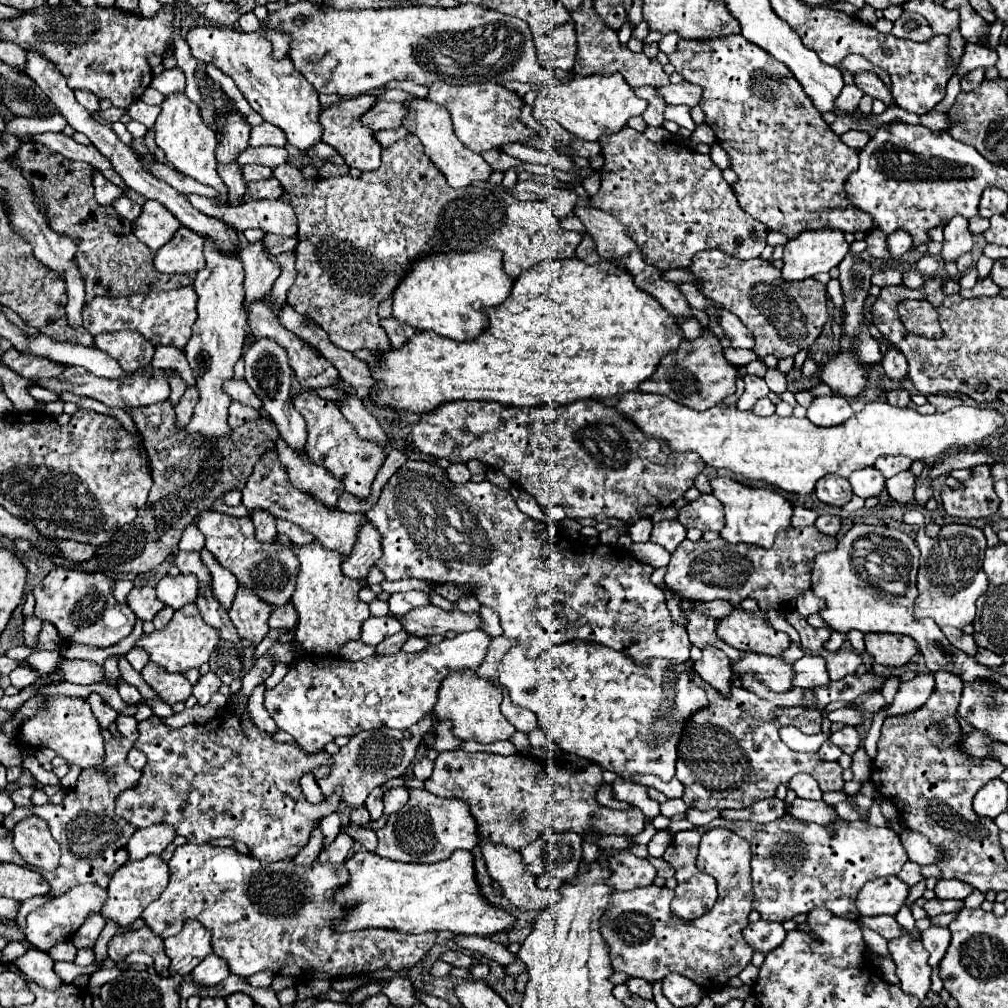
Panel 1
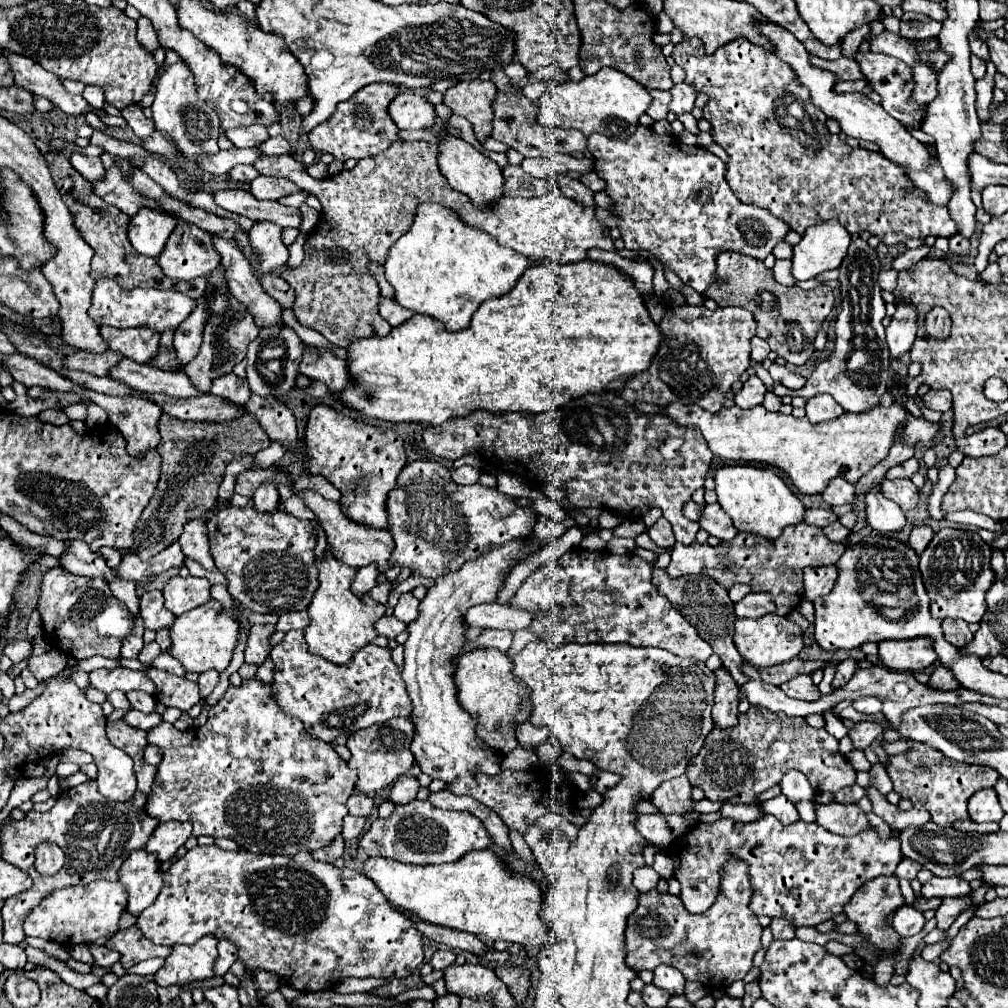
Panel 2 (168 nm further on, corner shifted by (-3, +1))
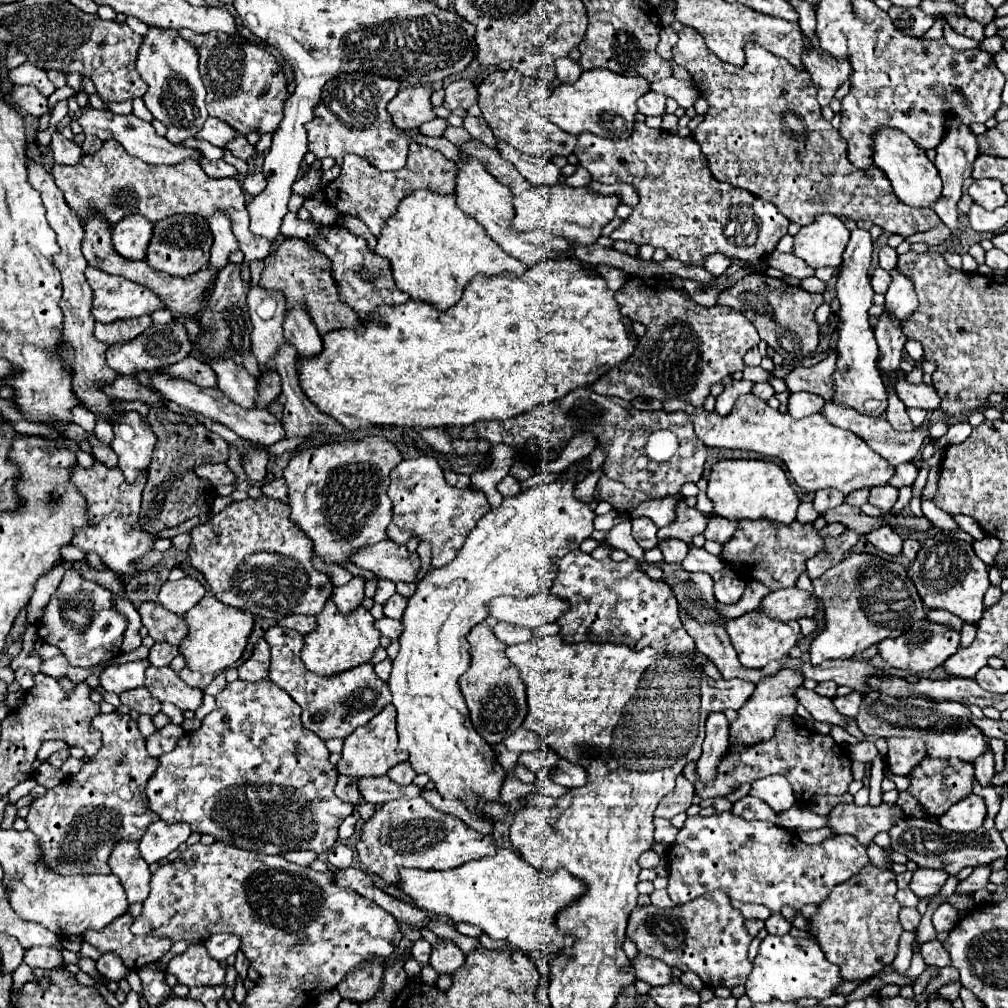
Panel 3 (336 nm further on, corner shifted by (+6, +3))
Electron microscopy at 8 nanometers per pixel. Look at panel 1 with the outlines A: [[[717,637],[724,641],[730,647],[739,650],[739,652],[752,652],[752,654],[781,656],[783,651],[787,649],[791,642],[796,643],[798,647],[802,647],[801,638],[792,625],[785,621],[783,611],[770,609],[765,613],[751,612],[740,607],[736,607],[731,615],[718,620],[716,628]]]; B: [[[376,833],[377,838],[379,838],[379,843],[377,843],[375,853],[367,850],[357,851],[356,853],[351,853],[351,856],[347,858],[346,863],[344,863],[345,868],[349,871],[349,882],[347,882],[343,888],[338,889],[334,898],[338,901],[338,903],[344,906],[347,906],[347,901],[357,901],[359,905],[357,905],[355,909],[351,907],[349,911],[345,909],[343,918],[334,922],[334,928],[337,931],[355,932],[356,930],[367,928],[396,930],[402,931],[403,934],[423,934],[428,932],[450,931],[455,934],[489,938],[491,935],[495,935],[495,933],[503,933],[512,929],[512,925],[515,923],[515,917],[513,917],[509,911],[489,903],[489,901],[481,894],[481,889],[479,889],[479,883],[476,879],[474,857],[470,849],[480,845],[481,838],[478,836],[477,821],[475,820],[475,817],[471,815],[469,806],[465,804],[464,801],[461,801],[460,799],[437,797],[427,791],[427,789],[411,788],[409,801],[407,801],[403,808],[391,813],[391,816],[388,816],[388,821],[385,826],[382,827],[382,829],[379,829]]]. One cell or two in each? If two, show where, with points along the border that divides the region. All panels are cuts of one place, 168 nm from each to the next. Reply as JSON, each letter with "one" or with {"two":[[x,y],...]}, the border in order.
{"A":{"two":[[764,613],[766,620],[775,629],[784,631],[791,641]]},"B":{"two":[[469,850],[459,848],[446,858],[429,863],[403,862],[375,853]]}}

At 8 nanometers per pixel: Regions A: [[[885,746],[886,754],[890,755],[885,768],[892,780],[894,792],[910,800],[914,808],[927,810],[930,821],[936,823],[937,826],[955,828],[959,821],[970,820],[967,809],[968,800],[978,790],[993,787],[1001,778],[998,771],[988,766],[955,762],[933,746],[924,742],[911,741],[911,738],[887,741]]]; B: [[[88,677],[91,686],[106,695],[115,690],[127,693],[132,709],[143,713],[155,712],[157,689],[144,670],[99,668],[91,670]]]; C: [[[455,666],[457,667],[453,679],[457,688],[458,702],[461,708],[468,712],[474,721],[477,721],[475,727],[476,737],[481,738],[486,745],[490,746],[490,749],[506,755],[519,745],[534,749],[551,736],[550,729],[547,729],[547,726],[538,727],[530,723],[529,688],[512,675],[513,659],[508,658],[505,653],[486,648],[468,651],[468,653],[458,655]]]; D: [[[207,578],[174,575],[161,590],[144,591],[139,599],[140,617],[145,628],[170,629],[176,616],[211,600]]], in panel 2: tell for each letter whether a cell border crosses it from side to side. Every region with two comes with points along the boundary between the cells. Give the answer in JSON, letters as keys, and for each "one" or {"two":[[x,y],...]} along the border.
{"A":{"two":[[905,739],[904,741],[908,748],[904,752],[890,756]]},"B":{"two":[[127,693],[131,689],[139,689],[146,691],[154,697]]},"C":{"two":[[528,721],[523,720],[516,727],[515,737],[519,744]]},"D":{"two":[[161,591],[165,606],[176,615]]}}

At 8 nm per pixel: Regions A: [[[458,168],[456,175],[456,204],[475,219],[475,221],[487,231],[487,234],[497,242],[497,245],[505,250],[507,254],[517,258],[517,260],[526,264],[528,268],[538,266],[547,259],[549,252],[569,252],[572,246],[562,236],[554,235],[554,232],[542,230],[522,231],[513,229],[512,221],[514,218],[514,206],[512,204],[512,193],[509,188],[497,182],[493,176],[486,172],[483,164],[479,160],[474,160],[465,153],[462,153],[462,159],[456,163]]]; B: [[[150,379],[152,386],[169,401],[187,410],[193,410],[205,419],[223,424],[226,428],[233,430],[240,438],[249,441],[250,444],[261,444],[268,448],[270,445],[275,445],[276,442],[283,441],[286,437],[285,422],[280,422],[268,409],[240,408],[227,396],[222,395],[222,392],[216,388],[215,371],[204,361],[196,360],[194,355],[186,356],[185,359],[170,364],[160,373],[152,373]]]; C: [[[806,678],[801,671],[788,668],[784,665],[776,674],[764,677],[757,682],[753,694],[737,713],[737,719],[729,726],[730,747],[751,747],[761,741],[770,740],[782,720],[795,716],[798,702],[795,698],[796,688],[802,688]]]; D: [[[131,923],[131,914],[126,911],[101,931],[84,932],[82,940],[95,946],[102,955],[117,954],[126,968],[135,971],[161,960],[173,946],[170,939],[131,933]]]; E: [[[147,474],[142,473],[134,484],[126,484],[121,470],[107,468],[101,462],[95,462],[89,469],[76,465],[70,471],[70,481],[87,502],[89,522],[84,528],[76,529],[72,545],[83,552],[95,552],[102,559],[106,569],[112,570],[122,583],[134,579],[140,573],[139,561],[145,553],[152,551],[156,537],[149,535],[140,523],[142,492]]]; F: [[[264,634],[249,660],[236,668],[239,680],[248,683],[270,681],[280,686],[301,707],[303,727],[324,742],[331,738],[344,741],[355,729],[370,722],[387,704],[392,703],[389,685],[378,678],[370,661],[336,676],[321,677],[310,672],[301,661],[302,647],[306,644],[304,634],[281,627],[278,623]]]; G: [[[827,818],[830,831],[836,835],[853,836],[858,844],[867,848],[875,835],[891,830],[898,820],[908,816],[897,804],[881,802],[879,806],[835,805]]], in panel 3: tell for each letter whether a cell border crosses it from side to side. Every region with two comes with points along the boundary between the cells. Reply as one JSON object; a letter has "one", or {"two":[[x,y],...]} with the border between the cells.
{"A":"one","B":{"two":[[160,373],[186,379],[198,386],[215,387]]},"C":"one","D":"one","E":"one","F":{"two":[[263,638],[269,651],[268,678],[270,680]]},"G":"one"}

